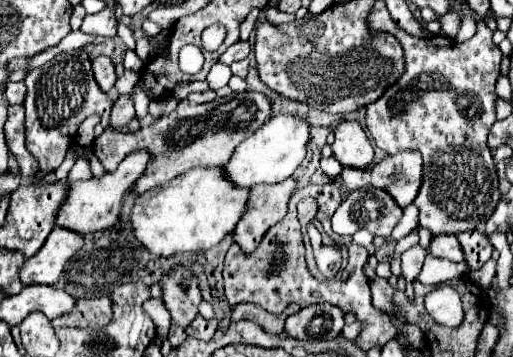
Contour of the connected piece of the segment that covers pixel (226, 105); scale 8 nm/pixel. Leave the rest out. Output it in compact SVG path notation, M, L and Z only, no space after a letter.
M243 91L233 93L223 99L213 99L203 105L191 105L187 99L179 101L177 109L163 115L151 127L141 127L139 133L121 133L115 129L105 129L93 143L95 155L101 159L107 171L115 169L129 153L137 149L147 149L151 153L151 163L145 175L135 183L133 191L145 193L165 181L193 169L199 165L225 165L235 153L237 145L243 143L255 129L259 129L271 117L271 99L263 93Z

